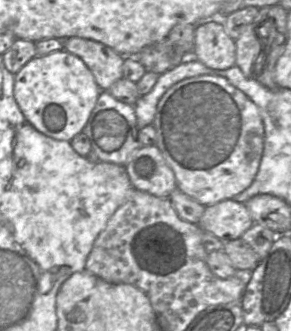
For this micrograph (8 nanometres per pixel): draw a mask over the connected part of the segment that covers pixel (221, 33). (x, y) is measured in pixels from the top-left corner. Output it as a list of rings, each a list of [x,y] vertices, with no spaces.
[[[220,18],[196,24],[194,59],[212,70],[225,70],[236,63],[236,43],[225,31]]]

